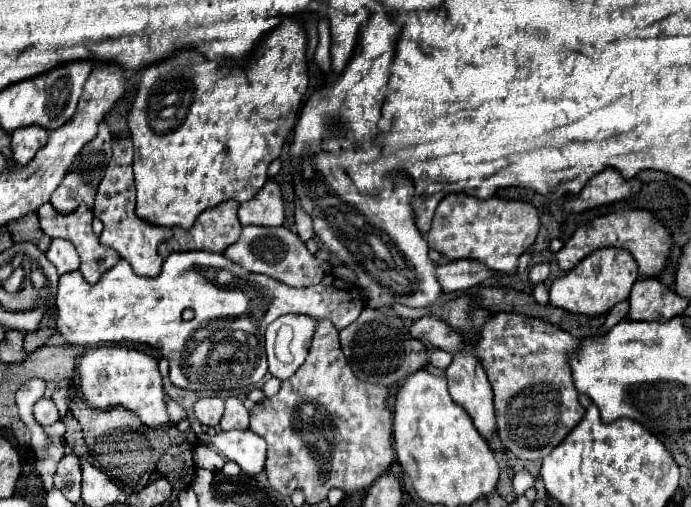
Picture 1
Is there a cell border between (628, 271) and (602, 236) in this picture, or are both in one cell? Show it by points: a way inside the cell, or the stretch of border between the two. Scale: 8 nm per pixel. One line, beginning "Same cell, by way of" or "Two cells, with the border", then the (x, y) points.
Two cells, with the border (566, 272), (571, 271), (584, 257), (591, 255), (596, 249), (621, 247), (627, 249), (629, 254), (632, 254), (632, 257), (636, 260), (640, 276)

